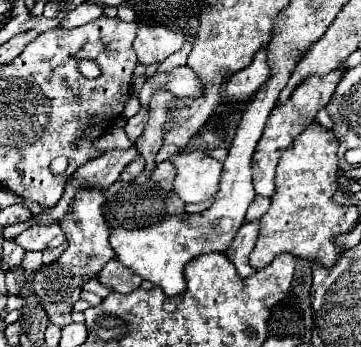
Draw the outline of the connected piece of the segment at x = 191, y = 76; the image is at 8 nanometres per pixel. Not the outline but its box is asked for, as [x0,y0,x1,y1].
[139,67,203,105]

